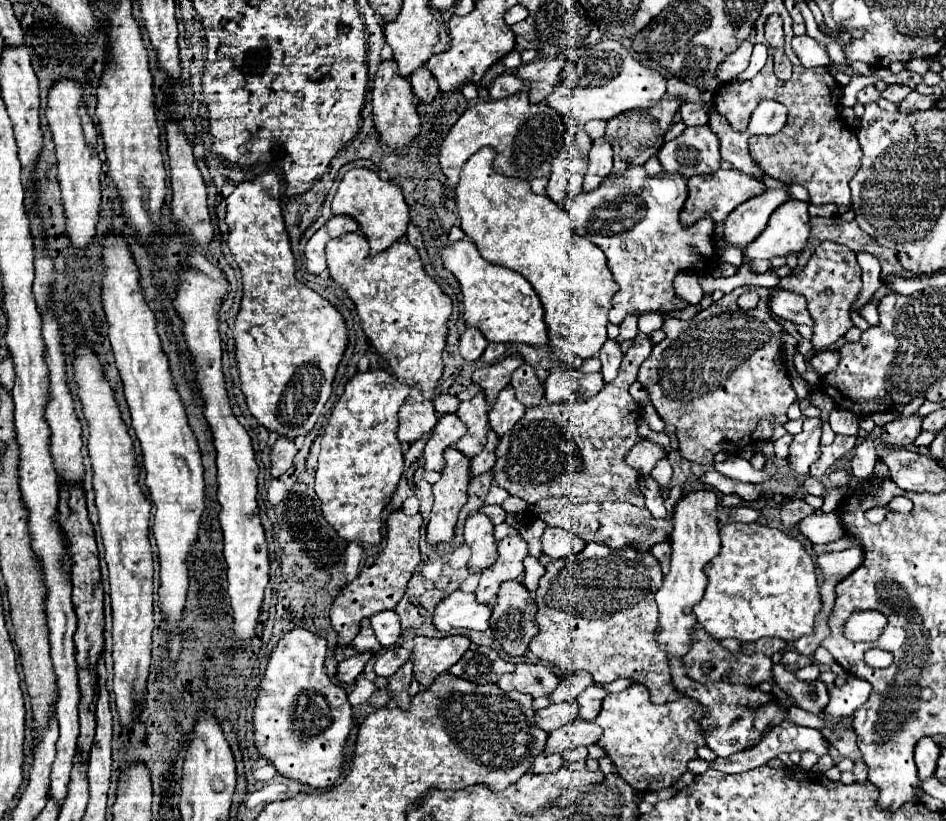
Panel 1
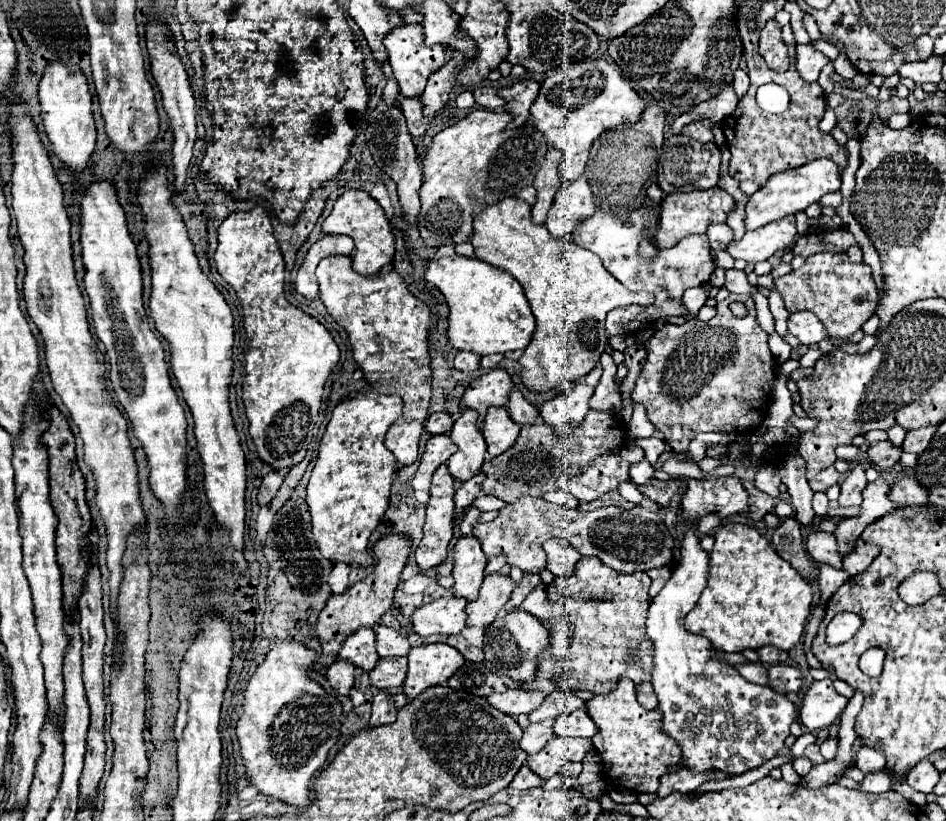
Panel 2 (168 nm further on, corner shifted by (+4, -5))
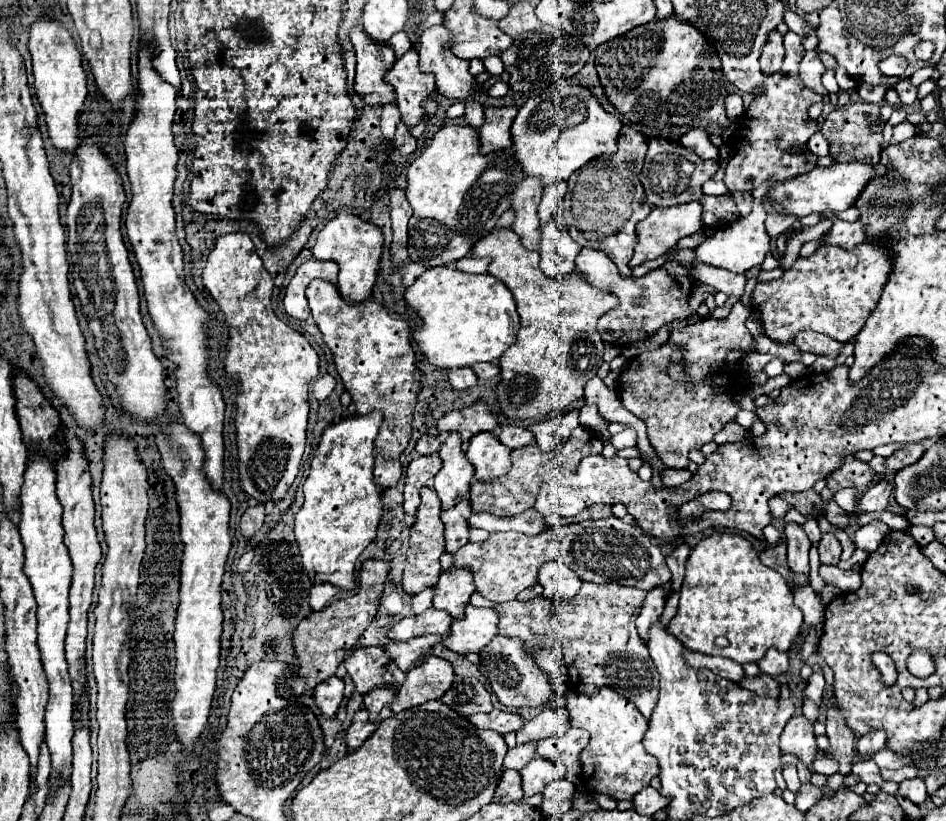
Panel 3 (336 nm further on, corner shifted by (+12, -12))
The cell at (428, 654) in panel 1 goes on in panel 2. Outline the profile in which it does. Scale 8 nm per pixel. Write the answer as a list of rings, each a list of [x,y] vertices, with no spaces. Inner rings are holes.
[[[445,643],[413,647],[409,651],[409,671],[403,683],[405,697],[411,701],[431,685],[445,685],[463,663],[463,655]]]

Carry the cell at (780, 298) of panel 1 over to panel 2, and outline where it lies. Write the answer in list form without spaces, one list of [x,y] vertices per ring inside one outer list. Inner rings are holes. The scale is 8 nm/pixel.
[[[799,311],[789,315],[789,333],[793,333],[801,341],[801,345],[807,345],[807,347],[817,345],[819,341],[829,337],[825,331],[825,325],[809,311]]]

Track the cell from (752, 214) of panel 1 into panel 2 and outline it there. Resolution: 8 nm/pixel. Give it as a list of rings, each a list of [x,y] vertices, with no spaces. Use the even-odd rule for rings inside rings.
[[[817,159],[811,161],[799,169],[775,173],[769,177],[769,181],[747,201],[747,217],[745,217],[745,227],[747,229],[757,229],[763,227],[769,221],[775,221],[785,215],[795,215],[799,211],[805,211],[809,205],[819,203],[823,195],[835,193],[841,187],[841,173],[839,167],[831,159]]]

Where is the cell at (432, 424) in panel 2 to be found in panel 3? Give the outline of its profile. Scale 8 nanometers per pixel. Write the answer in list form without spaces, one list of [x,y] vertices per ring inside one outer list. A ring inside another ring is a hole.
[[[423,434],[423,436],[417,440],[415,450],[417,450],[419,454],[433,454],[433,452],[437,452],[437,450],[439,450],[439,446],[441,446],[441,442],[439,442],[439,438],[437,438],[437,436]]]

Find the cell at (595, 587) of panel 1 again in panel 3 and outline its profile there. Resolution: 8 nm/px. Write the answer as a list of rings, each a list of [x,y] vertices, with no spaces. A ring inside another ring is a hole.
[[[583,582],[575,598],[569,602],[551,602],[551,606],[563,626],[563,638],[567,640],[563,658],[569,672],[569,682],[573,686],[571,690],[597,694],[601,686],[609,686],[623,694],[623,698],[631,700],[639,712],[649,718],[657,702],[659,676],[647,646],[643,640],[639,640],[639,632],[635,628],[635,618],[646,595],[646,591],[633,587]],[[633,599],[637,599],[637,604],[633,604]]]

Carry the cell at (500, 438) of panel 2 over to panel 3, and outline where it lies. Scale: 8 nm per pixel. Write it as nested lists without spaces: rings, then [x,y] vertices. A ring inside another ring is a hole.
[[[493,432],[475,434],[471,438],[467,448],[467,458],[475,466],[475,478],[479,480],[493,480],[497,476],[503,476],[511,462],[509,462],[511,450],[507,450]]]

